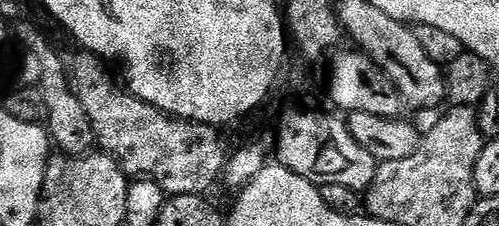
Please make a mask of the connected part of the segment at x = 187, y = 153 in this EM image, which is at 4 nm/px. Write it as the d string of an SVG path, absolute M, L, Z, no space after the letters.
M89 52L77 53L70 59L68 57L65 59L66 78L70 82L72 92L80 100L80 104L84 104L84 112L88 112L88 120L94 130L97 145L117 160L126 175L150 178L168 196L205 191L205 186L214 178L210 170L221 171L228 161L227 155L225 153L222 155L222 138L214 131L217 129L211 128L205 122L172 120L163 110L148 105L119 83L118 87L110 79L109 72L105 70L107 67L103 65L98 55Z

